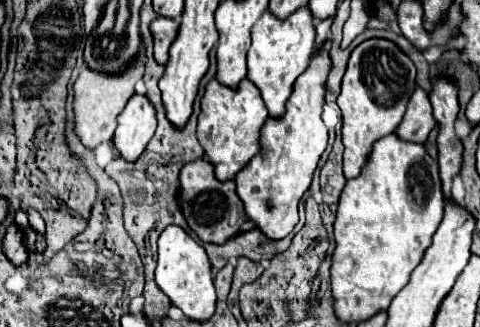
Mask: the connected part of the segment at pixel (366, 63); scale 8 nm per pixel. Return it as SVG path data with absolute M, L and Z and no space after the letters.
M388 39L362 41L348 59L348 69L342 79L338 107L342 111L342 143L344 143L344 175L358 177L372 143L400 125L410 95L416 87L416 67L412 59Z

